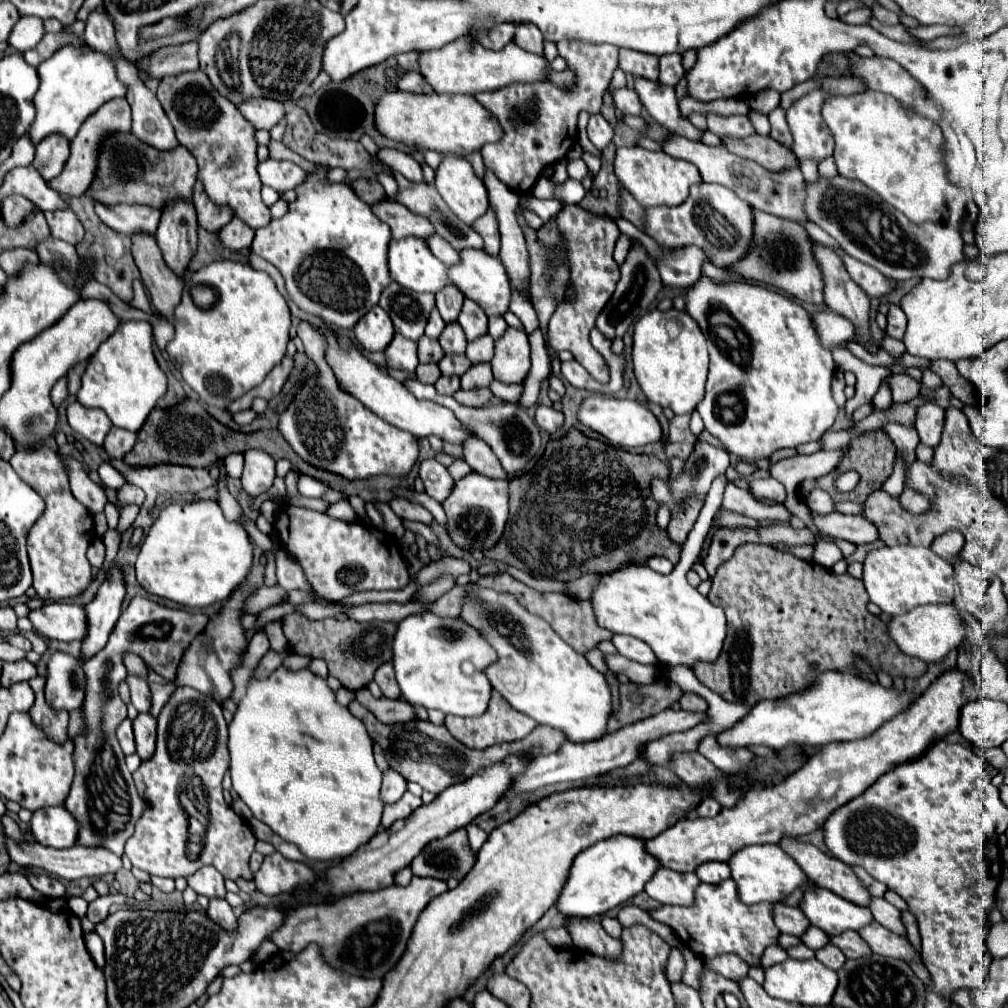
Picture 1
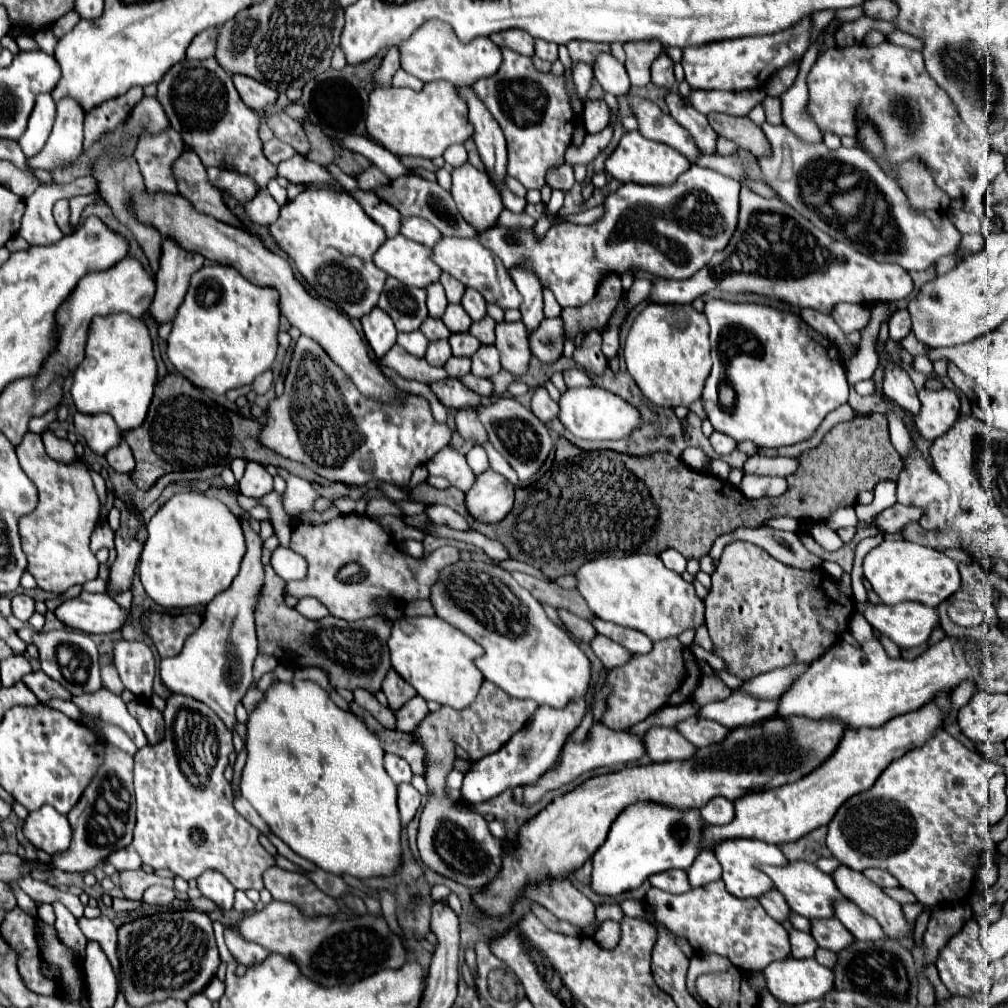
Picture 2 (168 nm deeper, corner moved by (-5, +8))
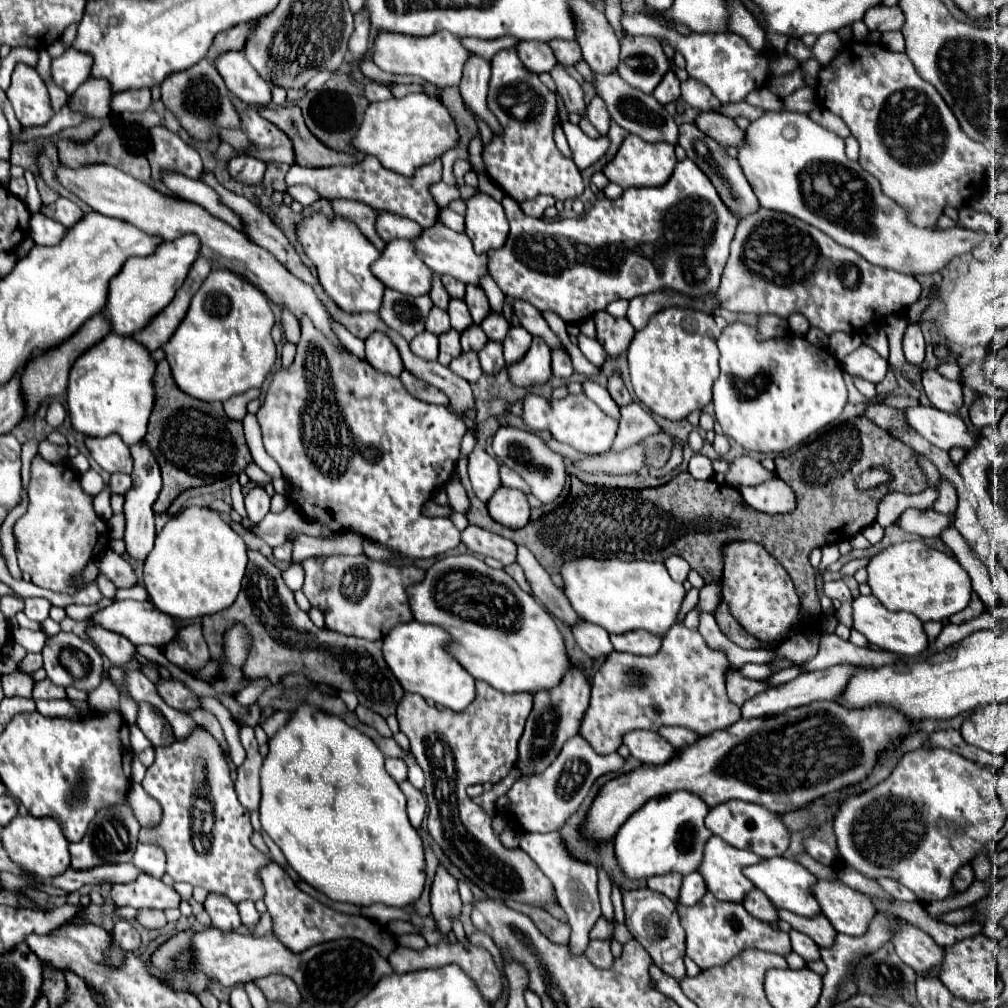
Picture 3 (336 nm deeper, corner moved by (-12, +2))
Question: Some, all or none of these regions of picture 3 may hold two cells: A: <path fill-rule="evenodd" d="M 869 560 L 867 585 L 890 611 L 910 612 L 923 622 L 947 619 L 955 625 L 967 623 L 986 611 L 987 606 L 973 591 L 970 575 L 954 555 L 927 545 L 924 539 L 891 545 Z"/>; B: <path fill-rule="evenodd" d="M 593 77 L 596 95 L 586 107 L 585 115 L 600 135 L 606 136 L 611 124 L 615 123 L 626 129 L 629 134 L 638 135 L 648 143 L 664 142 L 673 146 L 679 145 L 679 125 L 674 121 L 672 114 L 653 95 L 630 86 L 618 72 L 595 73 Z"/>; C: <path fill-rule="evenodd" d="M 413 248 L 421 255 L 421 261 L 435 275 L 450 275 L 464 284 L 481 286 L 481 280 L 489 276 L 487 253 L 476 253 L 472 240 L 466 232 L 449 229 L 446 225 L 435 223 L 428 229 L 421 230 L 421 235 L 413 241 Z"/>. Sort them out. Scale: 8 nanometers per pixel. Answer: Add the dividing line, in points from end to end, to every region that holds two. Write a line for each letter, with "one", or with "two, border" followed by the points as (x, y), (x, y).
A: two, border (972, 590), (969, 602), (961, 610), (955, 612), (948, 620)
B: two, border (596, 95), (604, 101), (612, 122)
C: one

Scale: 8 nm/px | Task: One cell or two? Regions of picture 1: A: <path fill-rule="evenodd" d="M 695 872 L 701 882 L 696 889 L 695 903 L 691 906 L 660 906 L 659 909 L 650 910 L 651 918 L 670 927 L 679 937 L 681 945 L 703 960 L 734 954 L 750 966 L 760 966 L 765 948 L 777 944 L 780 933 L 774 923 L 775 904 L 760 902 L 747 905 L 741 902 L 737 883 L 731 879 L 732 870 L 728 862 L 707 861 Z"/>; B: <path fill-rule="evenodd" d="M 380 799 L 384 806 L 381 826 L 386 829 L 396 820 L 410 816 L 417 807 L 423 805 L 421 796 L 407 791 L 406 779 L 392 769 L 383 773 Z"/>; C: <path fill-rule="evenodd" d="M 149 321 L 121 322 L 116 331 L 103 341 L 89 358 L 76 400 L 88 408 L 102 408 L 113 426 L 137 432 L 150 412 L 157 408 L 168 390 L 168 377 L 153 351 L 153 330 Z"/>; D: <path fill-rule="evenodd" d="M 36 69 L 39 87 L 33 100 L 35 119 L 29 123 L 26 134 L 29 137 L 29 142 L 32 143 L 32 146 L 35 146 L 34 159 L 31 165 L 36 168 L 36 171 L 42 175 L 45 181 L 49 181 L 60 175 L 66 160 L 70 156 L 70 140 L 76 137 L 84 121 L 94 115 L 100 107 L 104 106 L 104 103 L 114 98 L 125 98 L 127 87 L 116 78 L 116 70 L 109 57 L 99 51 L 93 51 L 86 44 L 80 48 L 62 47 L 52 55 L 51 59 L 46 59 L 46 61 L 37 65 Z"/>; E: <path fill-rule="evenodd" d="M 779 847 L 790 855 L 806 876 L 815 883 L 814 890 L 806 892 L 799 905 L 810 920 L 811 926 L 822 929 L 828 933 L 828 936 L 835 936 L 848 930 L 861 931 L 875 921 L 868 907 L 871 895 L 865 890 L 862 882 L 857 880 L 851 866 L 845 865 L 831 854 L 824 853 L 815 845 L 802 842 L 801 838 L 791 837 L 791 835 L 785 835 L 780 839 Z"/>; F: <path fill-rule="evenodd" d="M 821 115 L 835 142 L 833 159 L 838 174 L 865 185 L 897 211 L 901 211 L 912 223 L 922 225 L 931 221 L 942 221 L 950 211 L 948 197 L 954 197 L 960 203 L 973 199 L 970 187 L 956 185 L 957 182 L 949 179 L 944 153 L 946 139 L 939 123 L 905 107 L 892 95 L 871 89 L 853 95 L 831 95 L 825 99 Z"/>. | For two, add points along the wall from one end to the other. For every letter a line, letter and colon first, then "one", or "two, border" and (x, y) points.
A: two, border (730, 879), (727, 878), (716, 883), (701, 883)
B: two, border (406, 789), (396, 802), (384, 806)
C: one
D: two, border (69, 140), (61, 134), (49, 134), (34, 145)
E: two, border (815, 886), (828, 888), (851, 902), (867, 906)
F: one

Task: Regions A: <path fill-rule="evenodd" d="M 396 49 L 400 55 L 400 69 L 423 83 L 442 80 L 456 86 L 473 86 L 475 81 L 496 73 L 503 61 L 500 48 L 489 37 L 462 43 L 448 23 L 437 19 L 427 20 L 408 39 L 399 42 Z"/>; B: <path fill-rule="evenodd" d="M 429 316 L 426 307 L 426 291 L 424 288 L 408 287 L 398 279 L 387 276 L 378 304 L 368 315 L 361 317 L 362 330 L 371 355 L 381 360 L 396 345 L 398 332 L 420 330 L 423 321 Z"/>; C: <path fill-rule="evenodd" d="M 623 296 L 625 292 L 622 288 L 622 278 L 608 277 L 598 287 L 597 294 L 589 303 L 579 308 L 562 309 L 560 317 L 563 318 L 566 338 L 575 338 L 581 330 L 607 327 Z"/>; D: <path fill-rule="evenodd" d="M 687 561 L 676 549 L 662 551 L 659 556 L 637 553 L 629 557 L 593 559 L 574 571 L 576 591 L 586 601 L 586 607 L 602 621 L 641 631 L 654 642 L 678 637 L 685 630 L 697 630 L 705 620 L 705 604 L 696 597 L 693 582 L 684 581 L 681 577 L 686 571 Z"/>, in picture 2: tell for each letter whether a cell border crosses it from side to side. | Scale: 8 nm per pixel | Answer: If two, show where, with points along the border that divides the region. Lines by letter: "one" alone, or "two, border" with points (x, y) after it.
A: one
B: two, border (376, 307), (378, 306), (389, 317), (398, 331)
C: one
D: two, border (659, 556), (667, 568), (680, 574)

